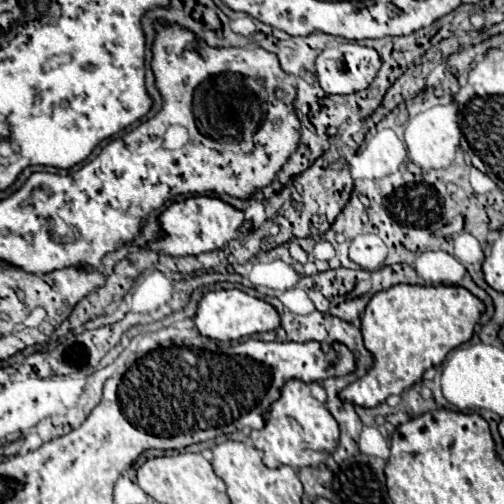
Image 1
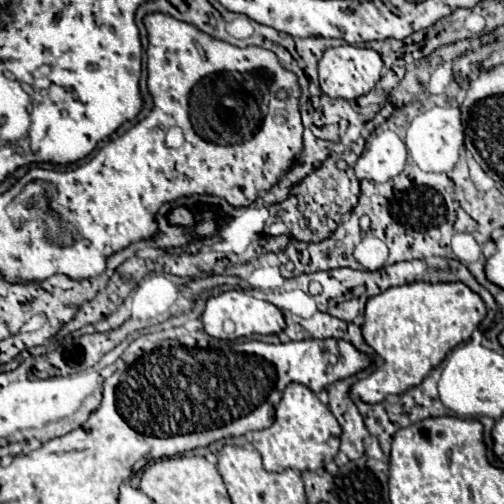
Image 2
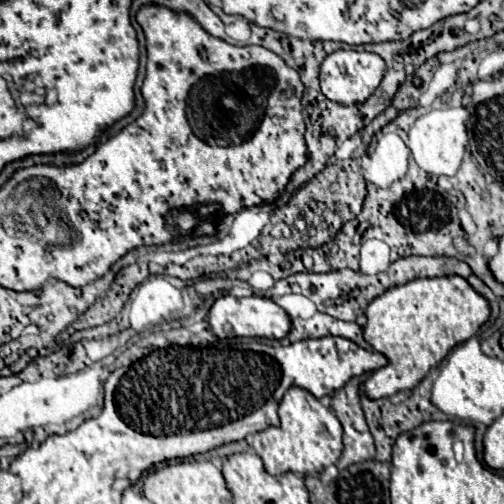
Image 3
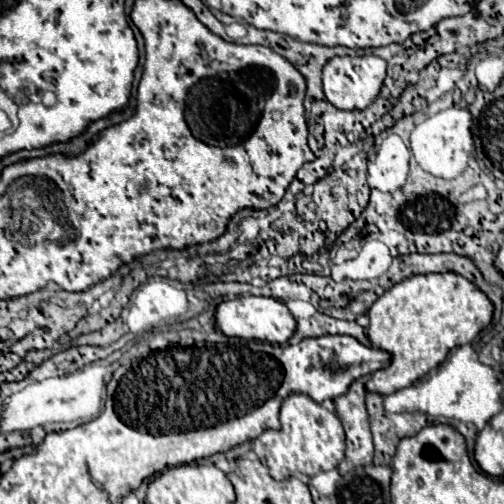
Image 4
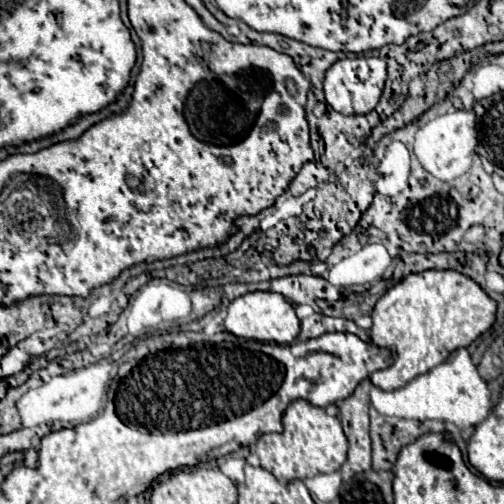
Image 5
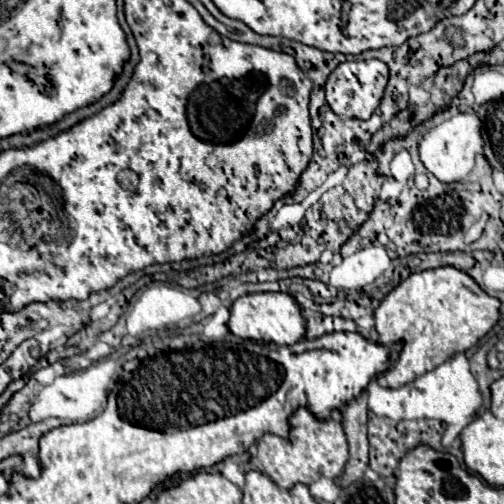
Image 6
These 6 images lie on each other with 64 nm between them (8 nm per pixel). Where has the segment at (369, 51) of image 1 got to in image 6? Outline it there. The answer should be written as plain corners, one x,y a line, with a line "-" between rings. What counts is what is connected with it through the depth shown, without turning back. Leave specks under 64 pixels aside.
380,60
342,62
326,82
326,100
334,110
334,114
338,116
368,120
384,96
386,82
388,82
388,66

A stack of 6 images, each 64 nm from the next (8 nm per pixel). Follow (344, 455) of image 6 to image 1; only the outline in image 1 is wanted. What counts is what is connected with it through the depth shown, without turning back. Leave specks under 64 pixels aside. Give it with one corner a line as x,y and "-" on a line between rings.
290,380
284,384
280,400
274,402
266,412
266,426
250,434
250,442
264,452
264,464
268,468
280,468
286,464
294,470
300,470
304,466
316,468
318,464
326,462
326,458
334,454
338,438
338,422
328,412
326,404
318,402
310,394
308,384
302,380

